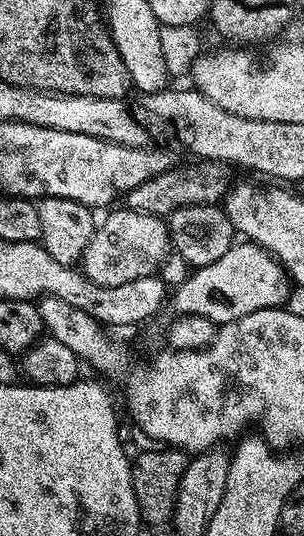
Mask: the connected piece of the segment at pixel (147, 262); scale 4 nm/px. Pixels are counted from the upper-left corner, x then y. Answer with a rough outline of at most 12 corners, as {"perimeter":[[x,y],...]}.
{"perimeter":[[125,209],[95,226],[80,260],[105,287],[155,274],[165,218]]}

